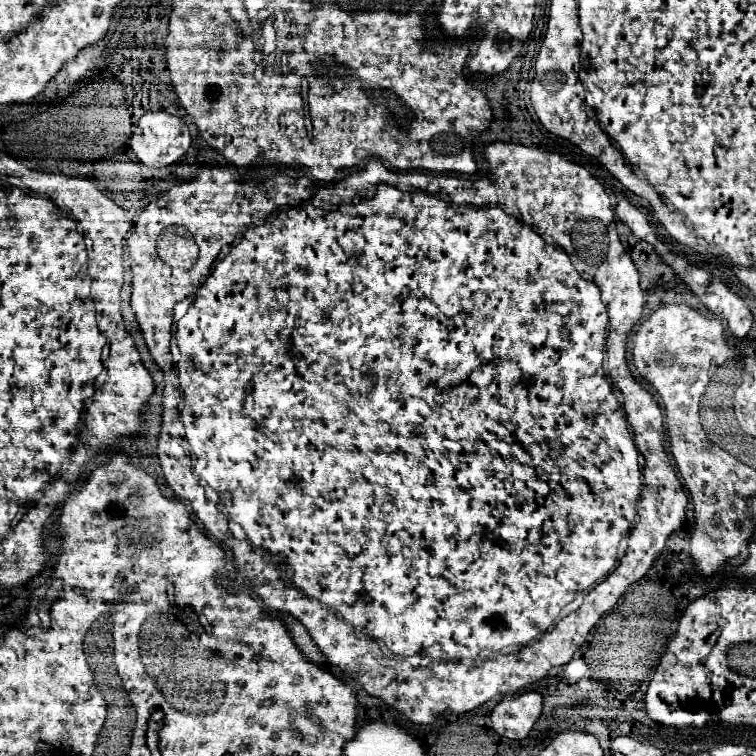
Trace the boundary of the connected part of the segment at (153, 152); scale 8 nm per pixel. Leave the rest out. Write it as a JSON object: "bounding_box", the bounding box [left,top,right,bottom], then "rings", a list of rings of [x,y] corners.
{"bounding_box":[130,113,190,167],"rings":[[[146,113],[134,127],[130,149],[148,167],[176,163],[190,149],[190,131],[170,113]]]}

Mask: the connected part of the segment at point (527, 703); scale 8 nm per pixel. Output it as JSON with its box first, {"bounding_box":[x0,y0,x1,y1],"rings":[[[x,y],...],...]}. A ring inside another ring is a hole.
{"bounding_box":[492,691,542,739],"rings":[[[528,691],[516,697],[504,697],[492,709],[492,727],[508,739],[524,739],[542,713],[542,695]]]}

